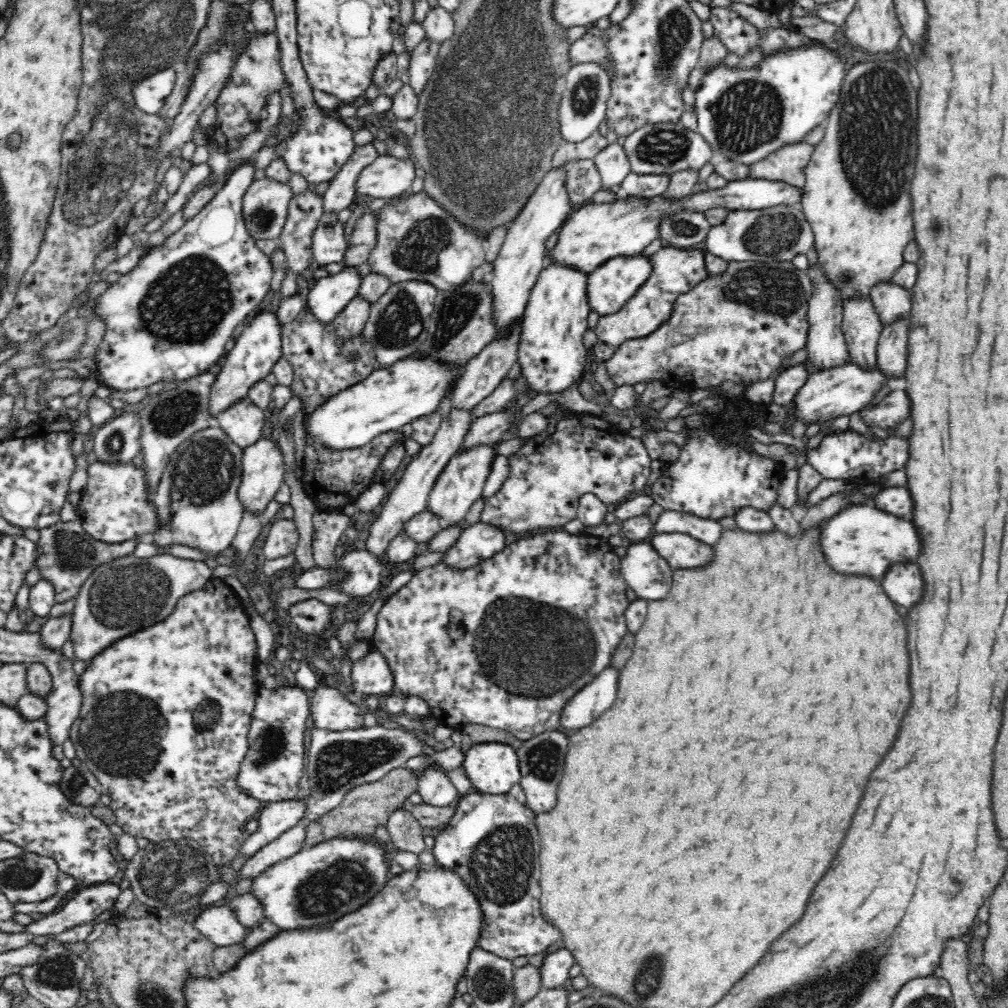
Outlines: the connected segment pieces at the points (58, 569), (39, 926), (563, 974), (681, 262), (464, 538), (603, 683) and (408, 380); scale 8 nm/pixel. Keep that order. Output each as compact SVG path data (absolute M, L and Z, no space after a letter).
M58 521L49 528L40 530L40 541L37 543L37 564L40 567L41 579L46 580L55 589L55 602L69 602L78 597L81 586L90 578L94 570L112 560L133 555L135 547L148 541L149 535L140 536L124 543L108 544L95 540L84 531L80 521Z
M114 881L77 889L62 906L47 917L29 923L23 932L34 937L52 933L57 935L72 926L86 924L104 910L112 910L123 888L123 883Z
M564 947L553 953L545 953L539 968L541 986L544 989L560 988L570 976L570 968L574 964L572 953Z
M665 245L649 257L650 276L636 291L636 294L617 313L599 318L594 332L599 338L593 346L596 358L606 362L612 358L614 350L626 340L642 339L661 328L670 318L674 301L699 282L710 276L705 263L705 249L701 246L686 249Z
M478 522L461 533L455 544L444 553L440 564L444 564L451 570L458 570L459 572L477 568L483 561L493 558L498 552L504 550L507 540L508 537L499 528Z
M610 666L585 684L565 704L560 724L573 731L590 726L602 712L606 712L614 704L619 674L620 669Z
M412 356L390 367L377 368L362 382L330 396L318 408L306 414L303 422L305 436L312 437L330 451L365 447L375 436L398 432L405 424L410 424L420 416L436 412L444 398L444 391L455 386L450 384L450 380L460 378L461 368L426 358L414 359Z

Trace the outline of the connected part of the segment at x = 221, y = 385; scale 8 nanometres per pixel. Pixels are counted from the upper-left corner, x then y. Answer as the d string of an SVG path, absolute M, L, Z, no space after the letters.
M259 310L255 318L247 323L234 347L227 352L222 363L215 369L216 380L210 386L210 398L208 398L210 417L216 419L238 400L246 399L253 384L264 380L272 372L276 361L282 357L281 333L282 328L276 319L276 313Z

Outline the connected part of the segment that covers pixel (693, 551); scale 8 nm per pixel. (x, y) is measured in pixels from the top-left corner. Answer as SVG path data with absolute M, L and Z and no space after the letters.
M657 533L651 544L674 569L700 569L714 562L714 546L710 546L689 534Z

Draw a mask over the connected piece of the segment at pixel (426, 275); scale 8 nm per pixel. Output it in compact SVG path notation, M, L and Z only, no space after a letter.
M424 191L410 198L396 197L378 213L378 240L367 263L370 273L386 277L392 285L418 280L452 290L470 280L474 269L486 263L488 233L456 220Z

